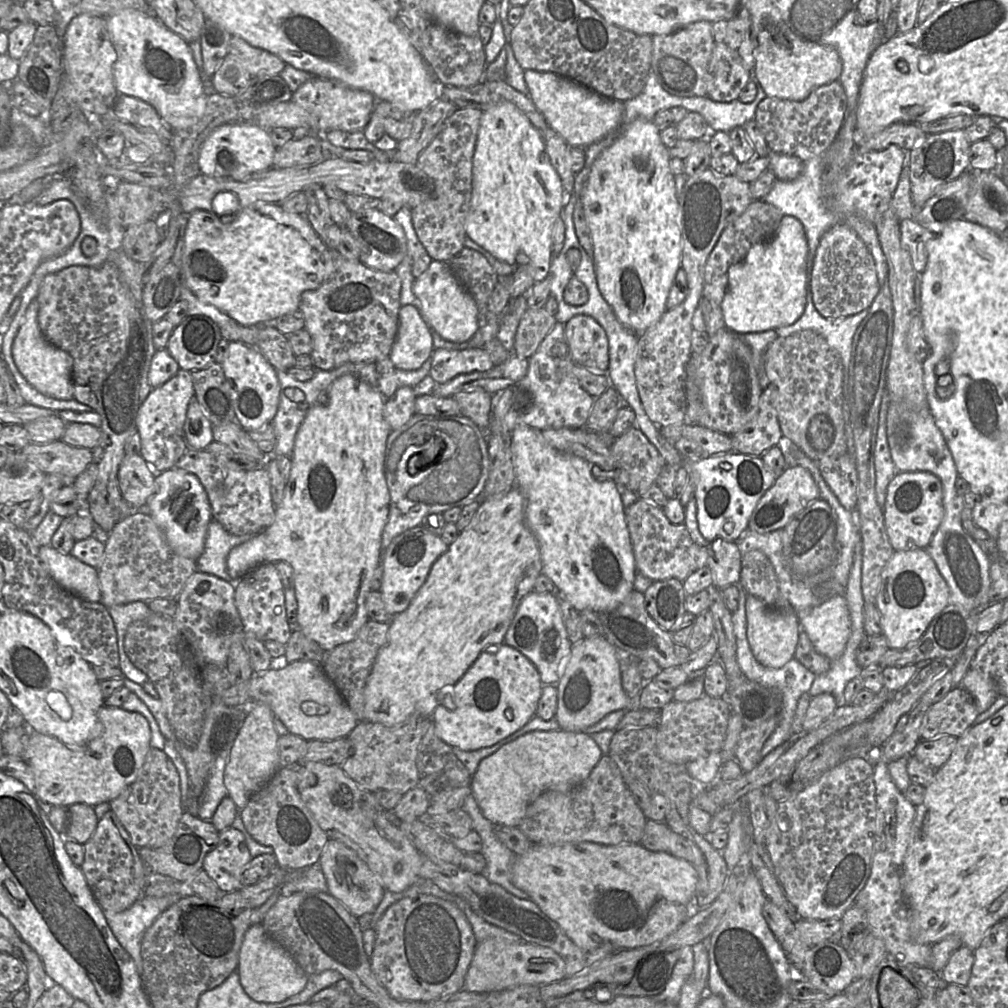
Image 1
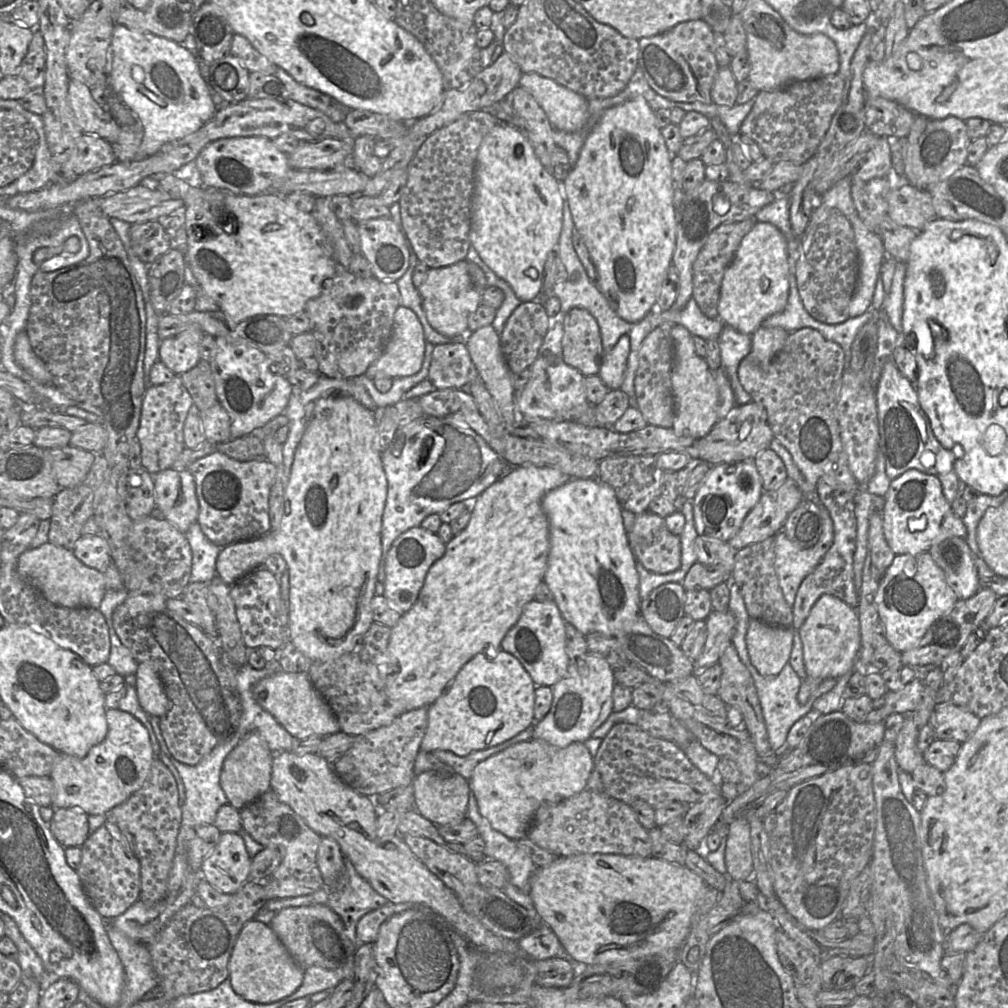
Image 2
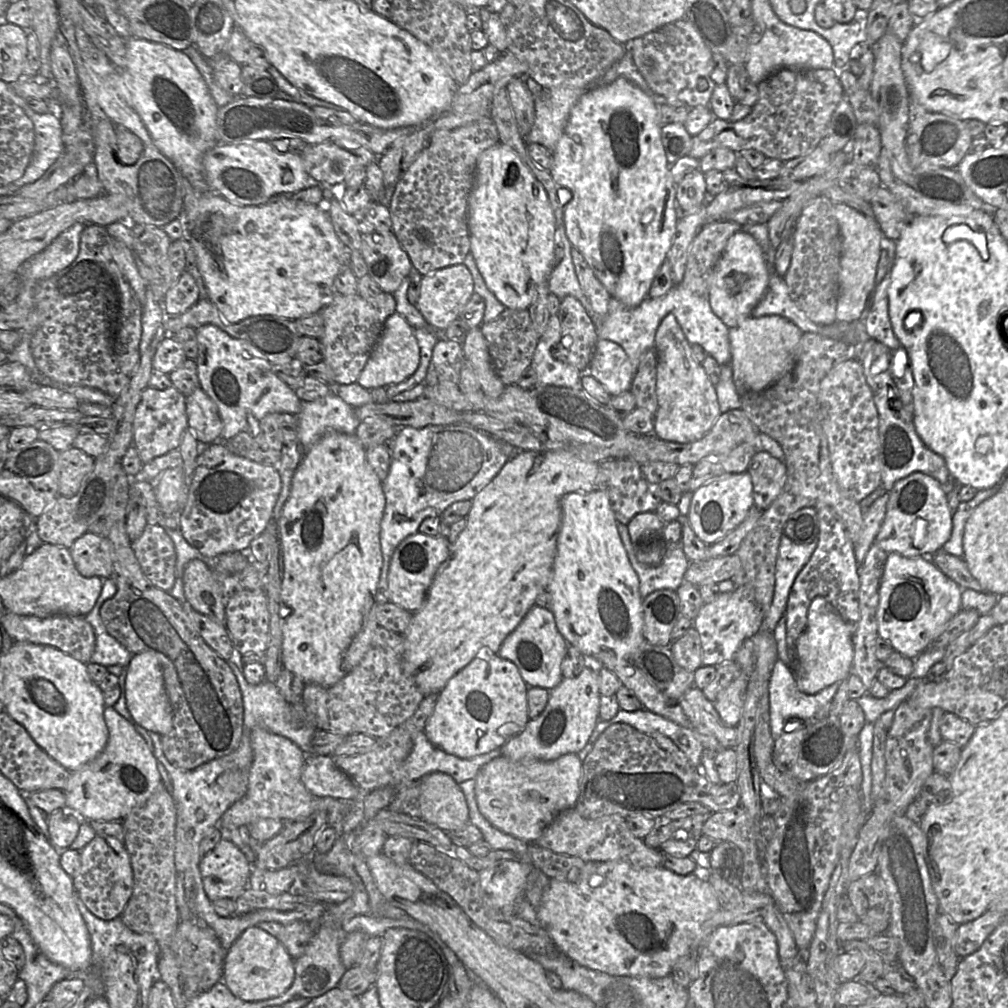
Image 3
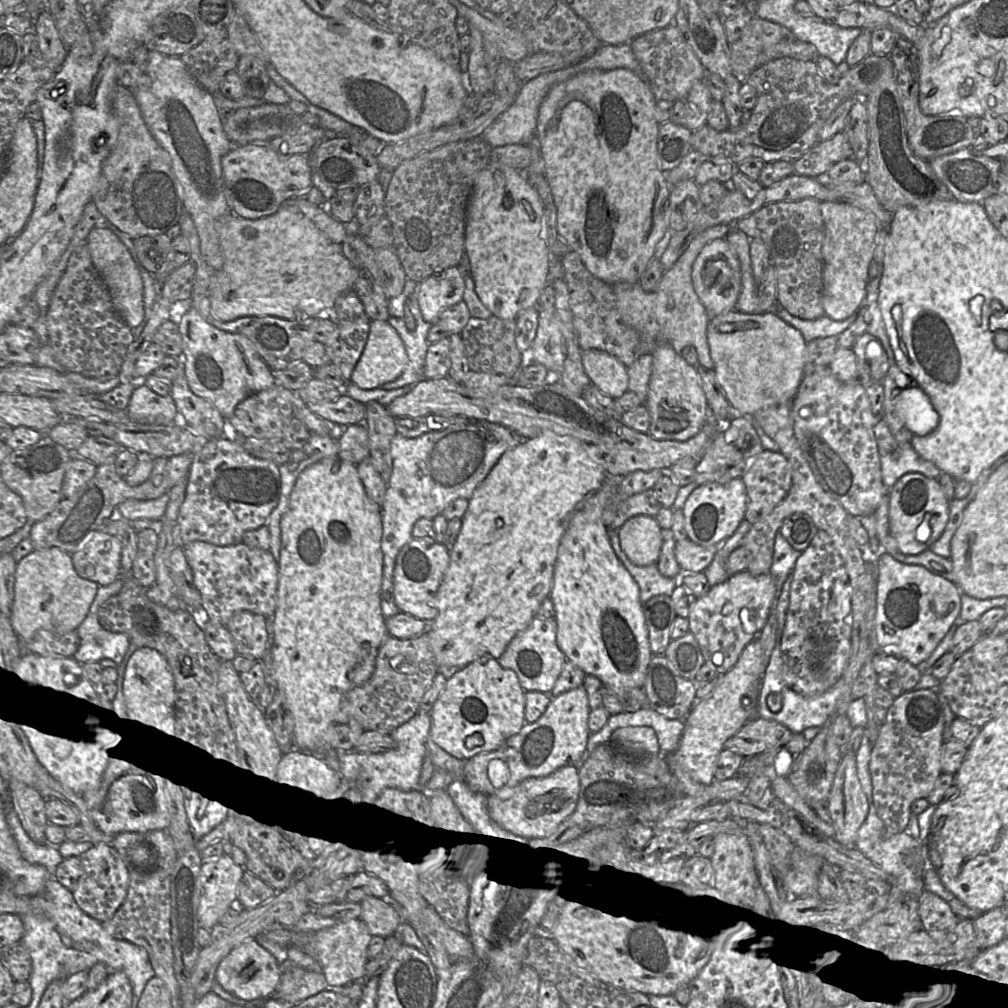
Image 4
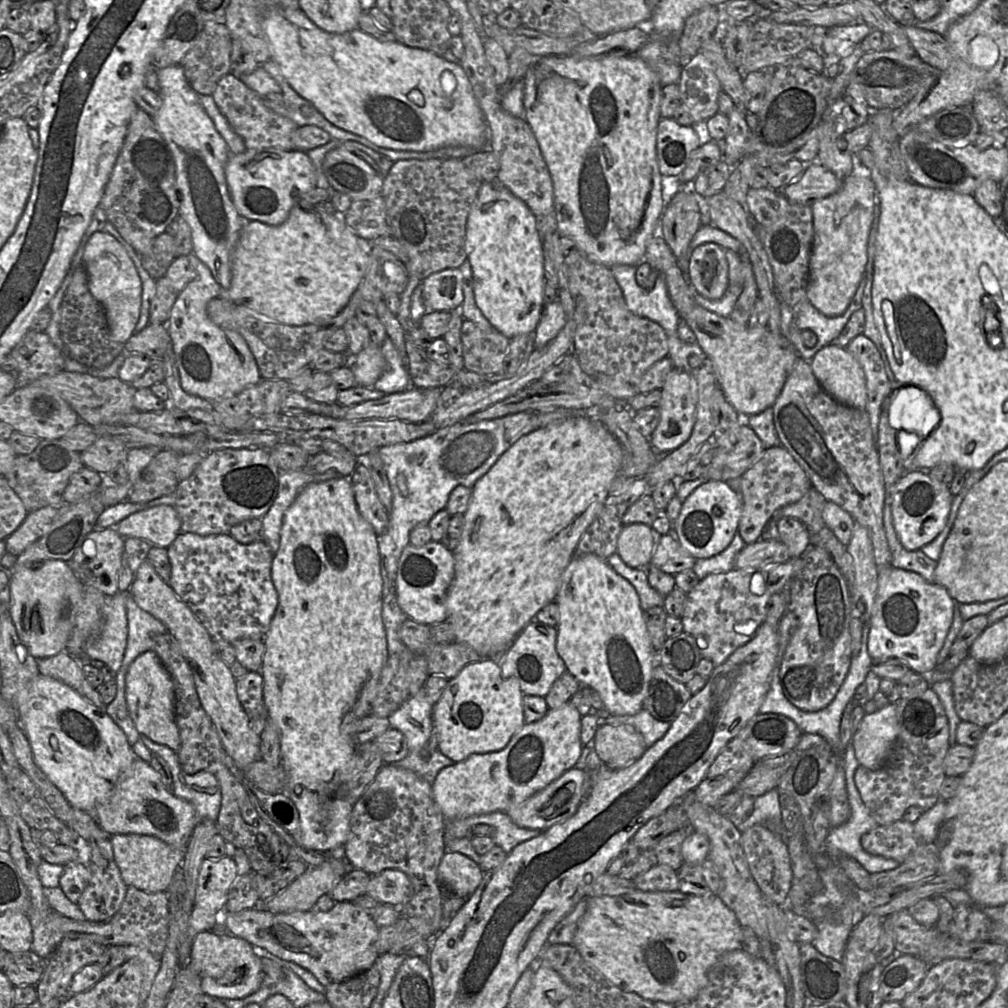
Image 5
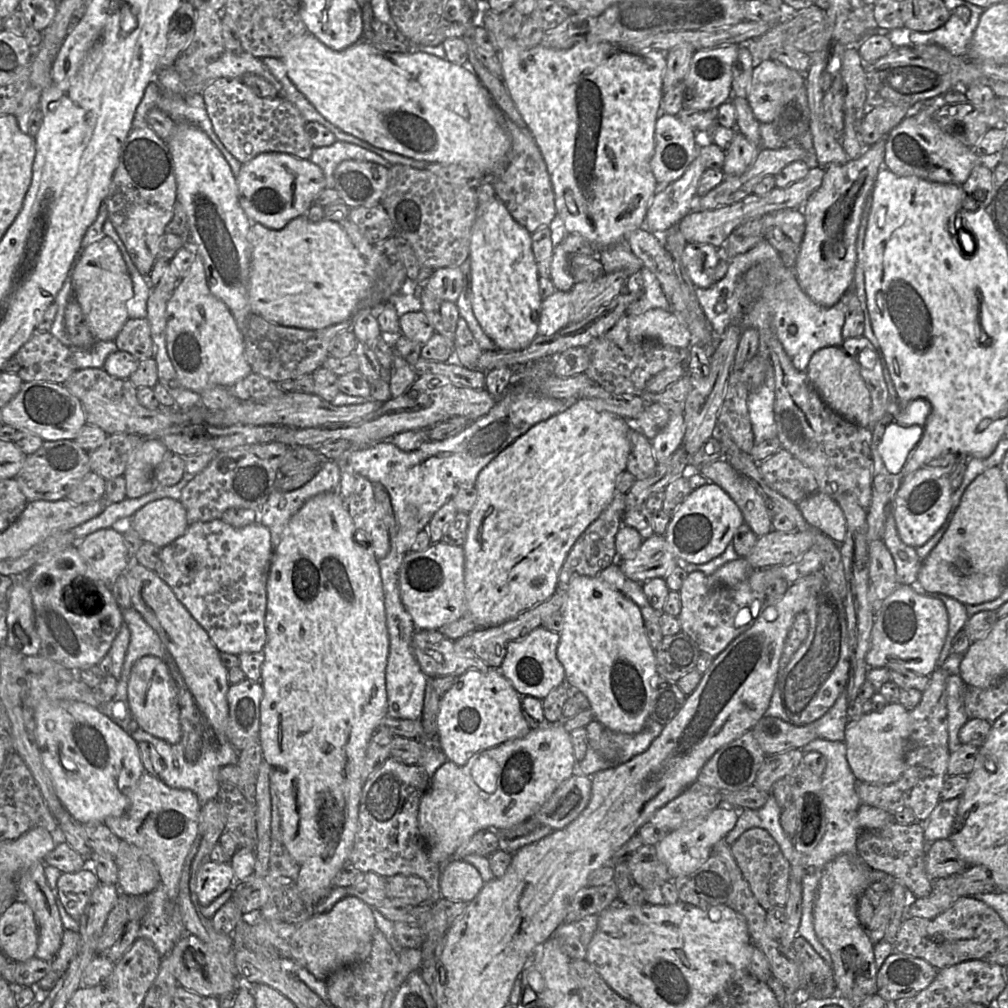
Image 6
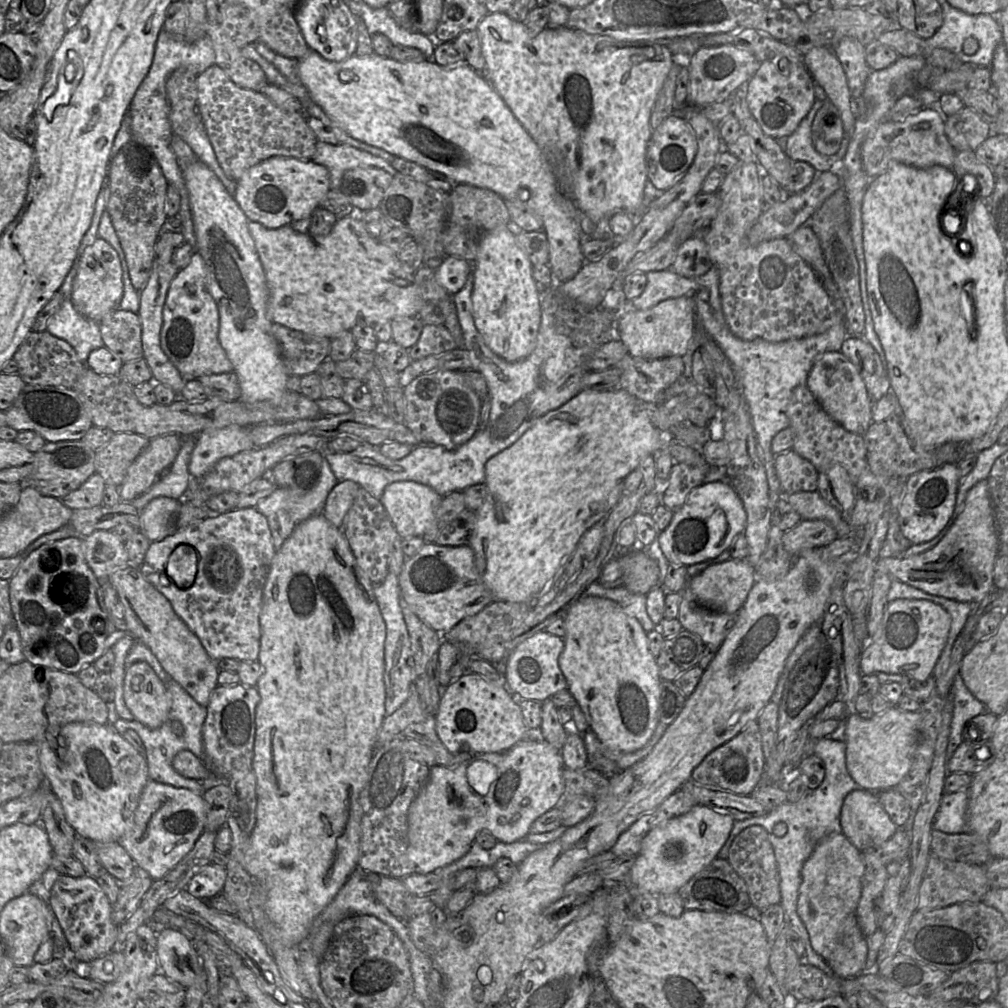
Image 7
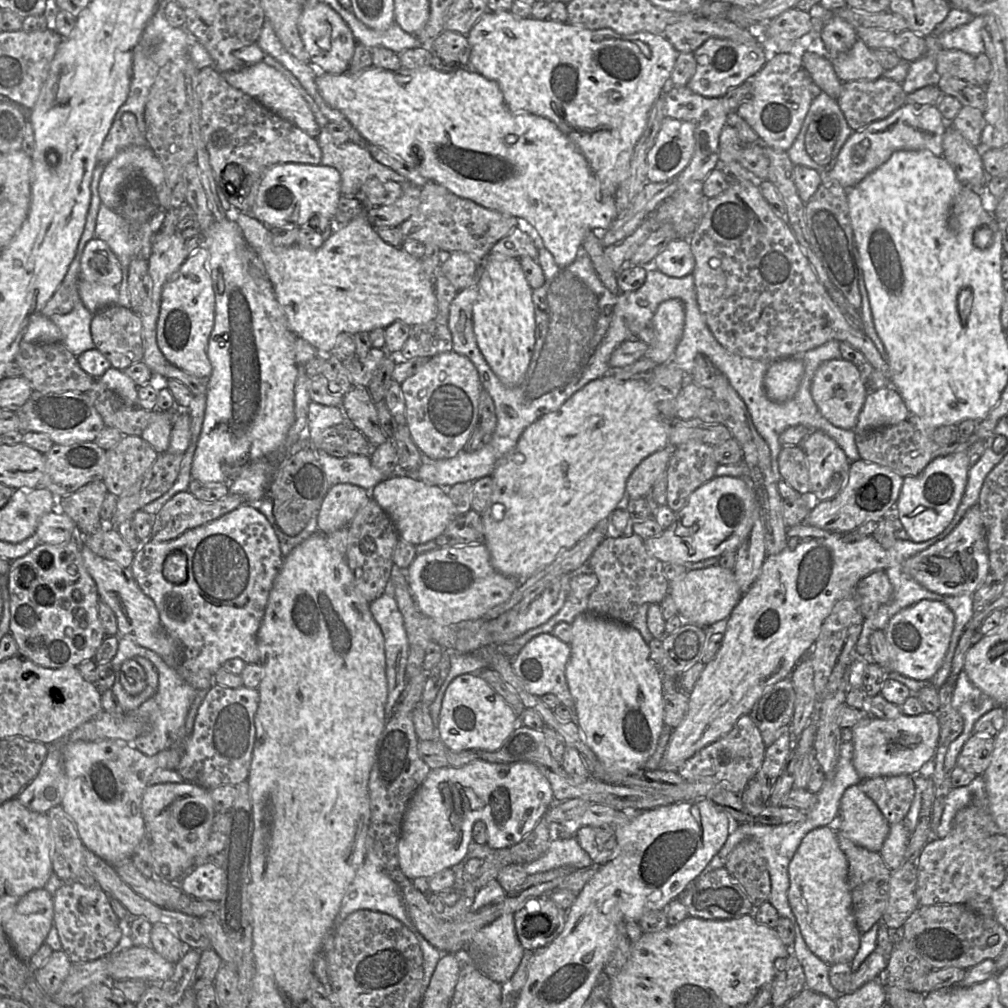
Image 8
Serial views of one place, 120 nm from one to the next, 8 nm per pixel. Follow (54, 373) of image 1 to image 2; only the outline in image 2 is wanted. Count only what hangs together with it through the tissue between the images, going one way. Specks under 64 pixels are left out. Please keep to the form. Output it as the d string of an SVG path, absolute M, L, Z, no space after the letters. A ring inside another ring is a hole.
M26 330L17 334L13 352L17 364L35 380L44 384L52 383L52 375L31 347Z

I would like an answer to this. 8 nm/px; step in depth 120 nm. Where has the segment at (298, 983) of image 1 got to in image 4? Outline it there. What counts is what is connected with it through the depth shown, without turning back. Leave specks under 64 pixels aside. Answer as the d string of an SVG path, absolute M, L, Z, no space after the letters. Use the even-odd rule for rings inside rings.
M251 938L234 947L220 961L215 972L215 980L225 991L243 1000L266 998L279 983L279 963L255 938Z

